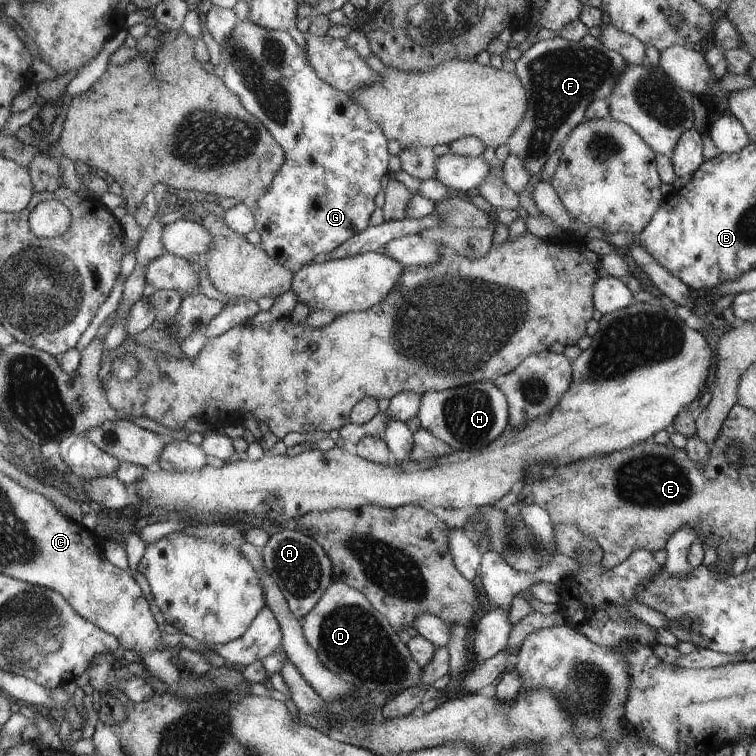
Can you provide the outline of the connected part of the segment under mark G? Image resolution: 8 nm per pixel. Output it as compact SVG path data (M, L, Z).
M238 21L233 34L221 46L219 73L222 78L225 78L225 85L229 87L234 94L241 99L242 106L255 117L261 119L265 126L269 129L270 134L273 135L277 142L284 148L285 164L281 167L280 172L274 177L273 184L269 188L269 192L261 196L258 200L248 200L245 205L250 208L254 215L255 230L260 234L261 242L258 244L262 250L269 254L270 258L274 259L275 263L281 263L282 266L288 270L299 271L303 266L312 264L312 260L320 254L330 254L336 250L338 246L344 245L348 238L352 238L355 234L361 233L362 230L368 228L368 220L372 216L372 212L376 210L374 198L380 192L380 184L382 178L388 172L388 137L385 131L374 119L370 118L369 111L365 107L360 106L354 98L350 98L345 91L340 91L337 87L330 86L324 79L322 79L317 71L313 69L313 65L309 62L308 55L305 50L300 47L288 31L286 30L272 30L264 26L258 26L257 23L246 21Z

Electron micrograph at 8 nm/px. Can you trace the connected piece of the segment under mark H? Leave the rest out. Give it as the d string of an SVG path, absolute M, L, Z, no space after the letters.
M492 381L424 393L417 415L421 428L436 435L455 451L478 450L492 444L509 428L511 421L508 398Z

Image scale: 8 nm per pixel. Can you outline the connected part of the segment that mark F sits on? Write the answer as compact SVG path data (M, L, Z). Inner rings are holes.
M586 34L582 40L570 42L556 35L548 40L539 40L532 44L530 48L522 53L522 56L514 62L514 72L521 78L522 86L525 86L526 94L529 95L526 116L522 124L514 130L512 136L506 141L509 154L518 156L528 172L538 174L543 168L548 158L556 152L560 144L564 144L567 136L582 123L585 118L585 110L594 100L606 99L622 72L626 70L628 63L624 57L617 52L606 48L599 38Z

